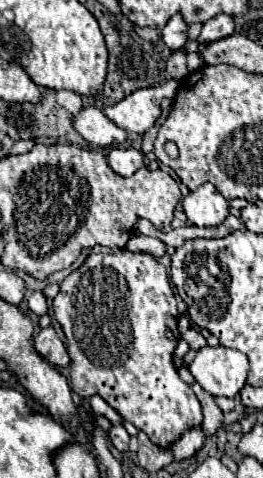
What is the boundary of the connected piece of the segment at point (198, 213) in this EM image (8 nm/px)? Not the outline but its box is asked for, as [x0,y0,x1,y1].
[183,183,229,227]

